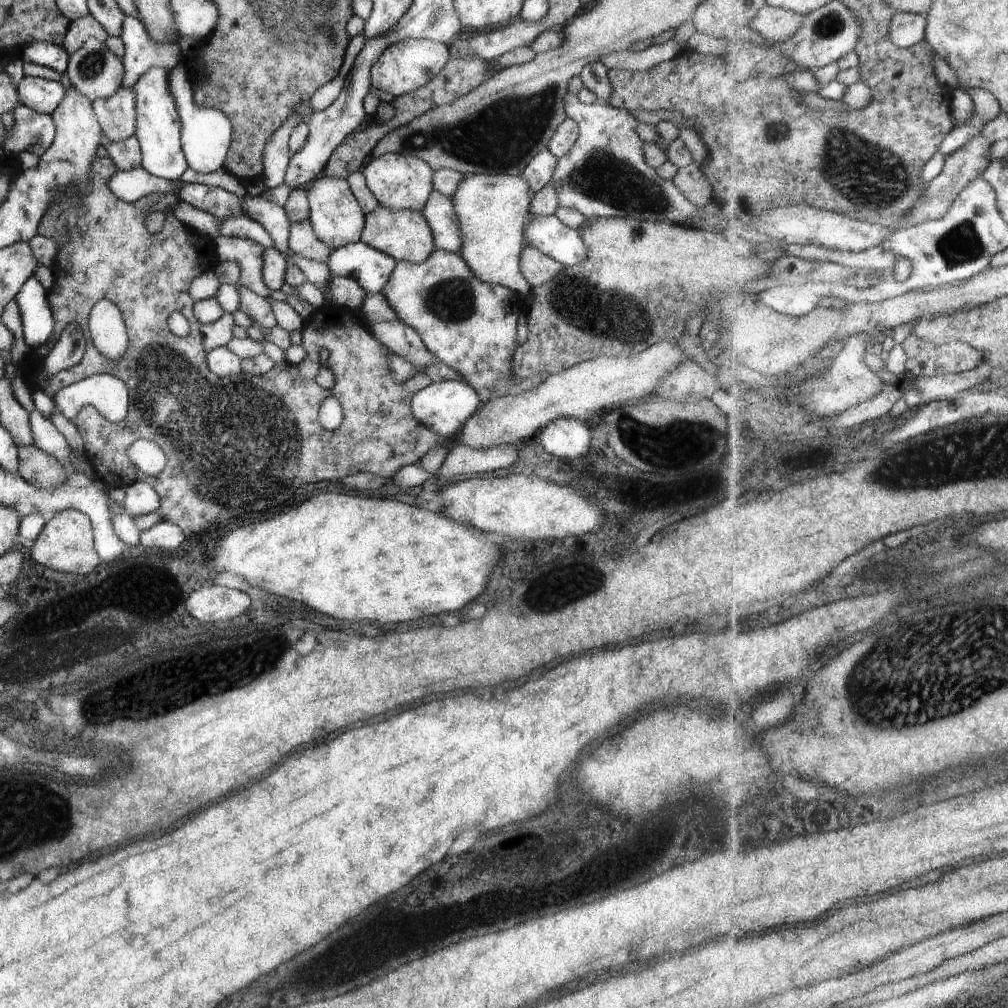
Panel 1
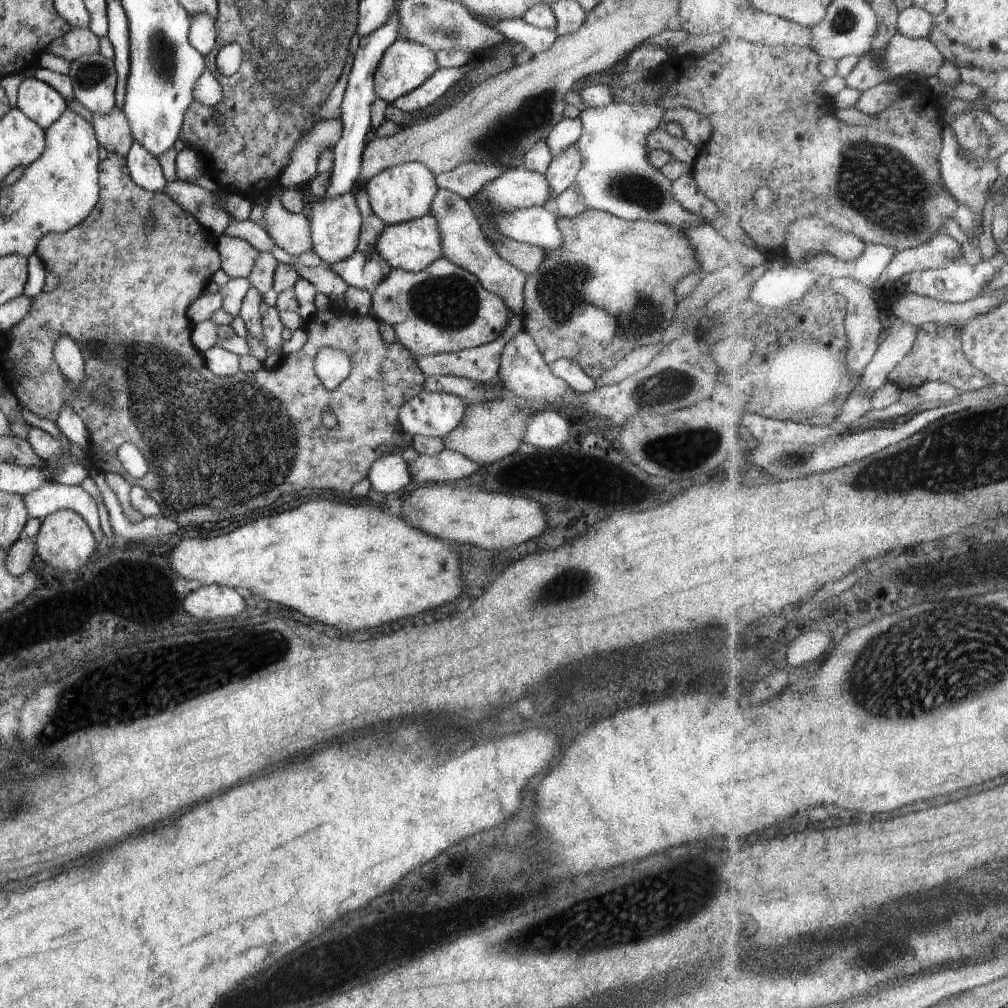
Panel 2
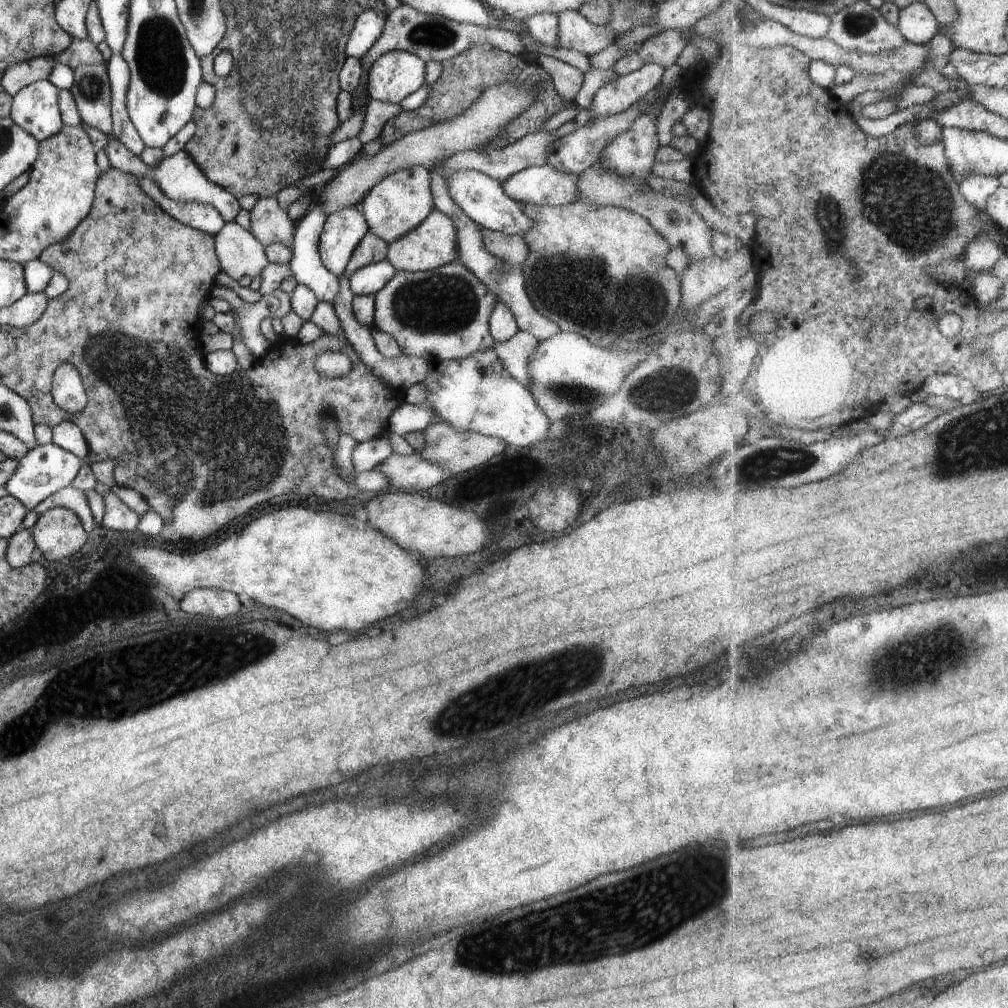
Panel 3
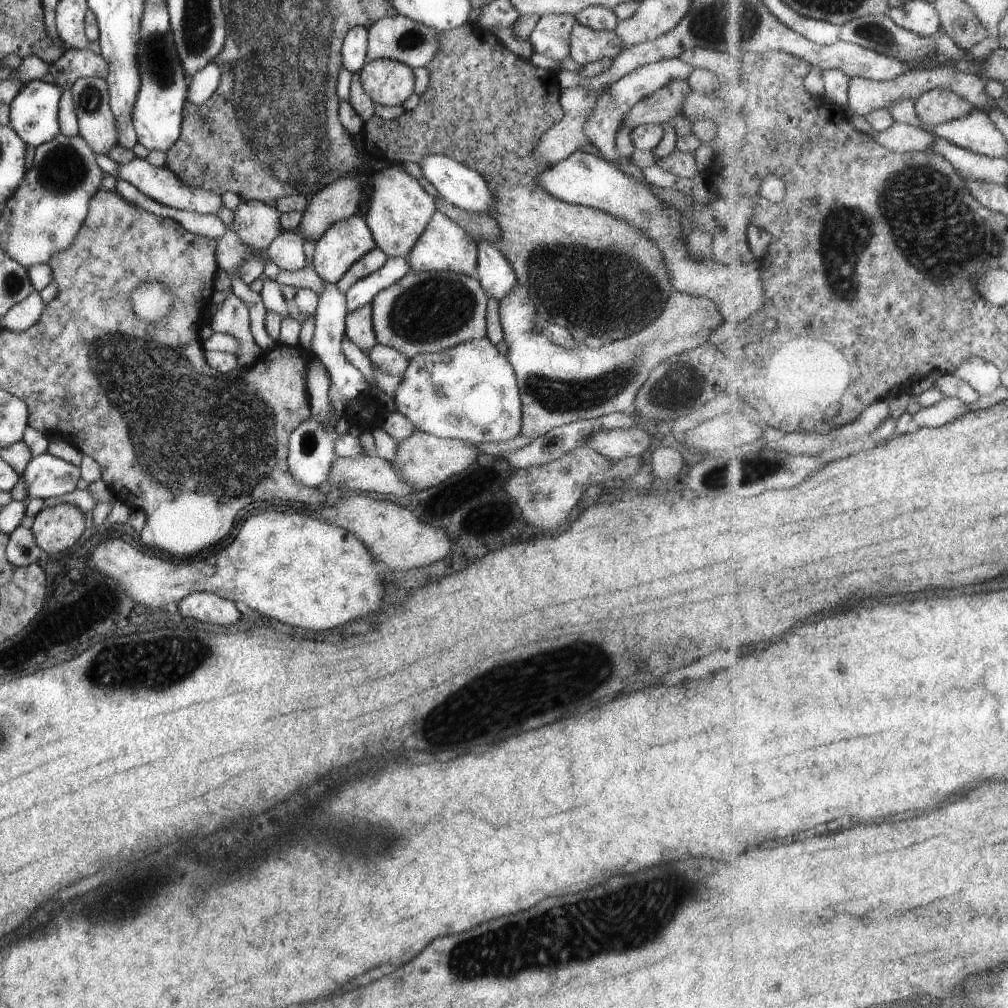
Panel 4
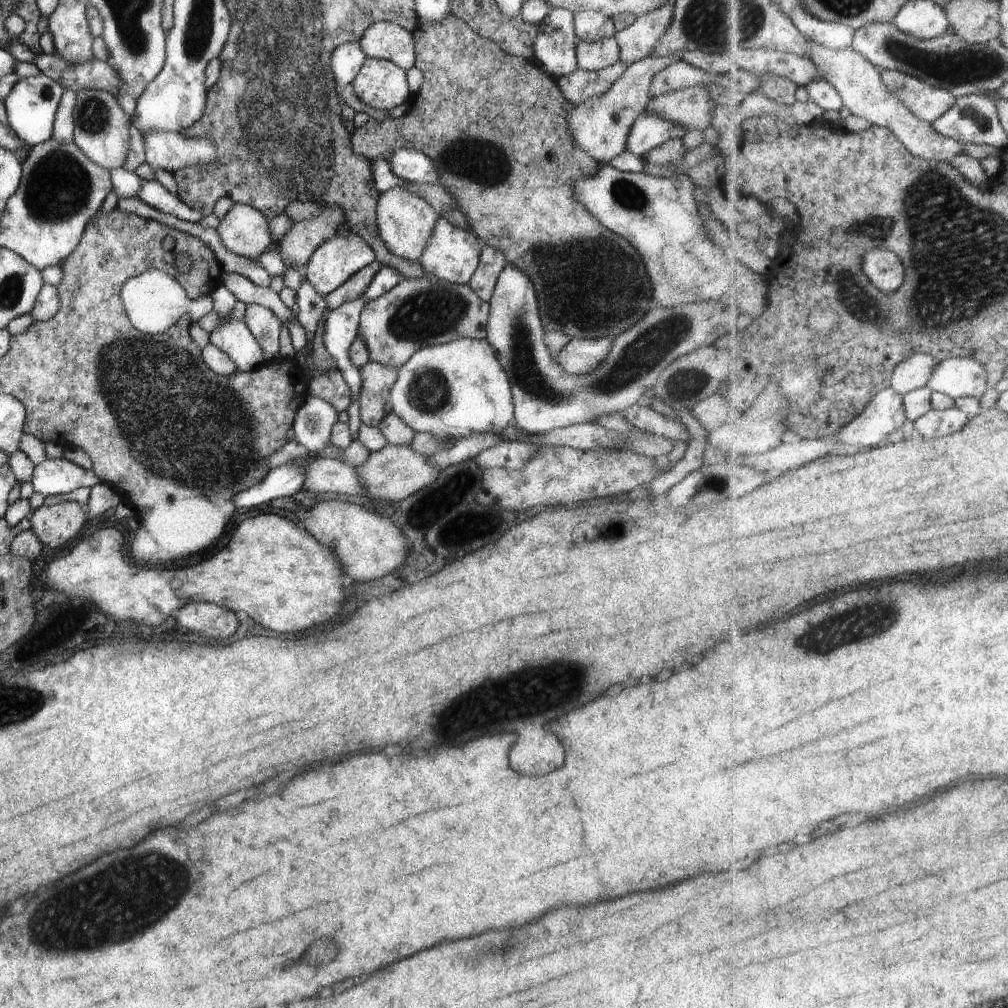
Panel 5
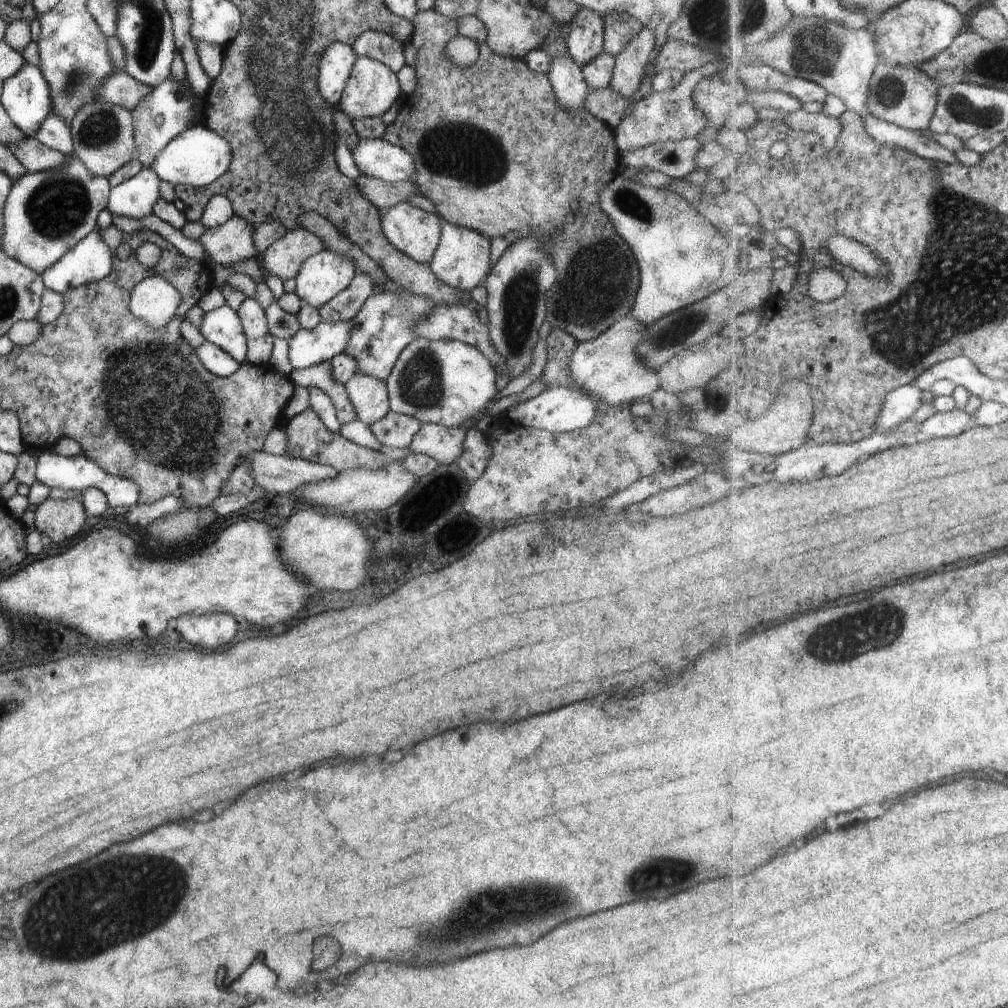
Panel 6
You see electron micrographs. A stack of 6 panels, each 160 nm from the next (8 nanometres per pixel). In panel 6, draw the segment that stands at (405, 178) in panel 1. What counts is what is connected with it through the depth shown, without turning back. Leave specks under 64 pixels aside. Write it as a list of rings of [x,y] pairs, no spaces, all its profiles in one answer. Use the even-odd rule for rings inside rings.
[[[407,202],[394,204],[390,209],[383,210],[380,225],[385,238],[401,253],[414,262],[428,263],[437,248],[443,220],[435,213],[428,213],[413,208]]]

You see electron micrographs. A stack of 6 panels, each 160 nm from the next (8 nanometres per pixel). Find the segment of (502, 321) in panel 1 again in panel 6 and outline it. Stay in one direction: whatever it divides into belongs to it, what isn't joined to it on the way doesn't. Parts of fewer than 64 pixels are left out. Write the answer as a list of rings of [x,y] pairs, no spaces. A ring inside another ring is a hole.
[[[381,291],[369,295],[350,321],[350,333],[342,352],[355,359],[354,374],[385,381],[398,354],[414,338],[459,341],[475,346],[487,357],[495,374],[503,374],[506,370],[504,358],[497,354],[489,340],[486,307],[473,301],[469,296],[461,305],[437,305],[431,299],[417,297],[409,291]]]

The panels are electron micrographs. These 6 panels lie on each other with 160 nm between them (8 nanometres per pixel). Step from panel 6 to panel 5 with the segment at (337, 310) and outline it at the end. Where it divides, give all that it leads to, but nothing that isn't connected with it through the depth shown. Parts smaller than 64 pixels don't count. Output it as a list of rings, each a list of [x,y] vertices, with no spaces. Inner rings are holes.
[[[373,260],[367,266],[360,268],[343,281],[335,290],[324,296],[324,301],[329,310],[337,308],[345,301],[352,301],[366,291],[375,273],[382,267],[379,262]]]

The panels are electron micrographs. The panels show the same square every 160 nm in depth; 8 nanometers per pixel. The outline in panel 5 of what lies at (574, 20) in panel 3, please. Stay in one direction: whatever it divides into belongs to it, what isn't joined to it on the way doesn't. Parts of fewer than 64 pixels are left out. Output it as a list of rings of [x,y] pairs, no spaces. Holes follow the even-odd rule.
[[[614,37],[576,45],[576,65],[582,71],[598,71],[618,61],[618,44]]]

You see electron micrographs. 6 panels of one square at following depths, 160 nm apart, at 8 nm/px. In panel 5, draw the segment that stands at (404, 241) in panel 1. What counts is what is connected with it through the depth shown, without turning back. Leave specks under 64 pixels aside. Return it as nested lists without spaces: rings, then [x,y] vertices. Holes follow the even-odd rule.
[[[438,217],[418,261],[427,276],[457,285],[467,285],[477,268],[481,246],[481,242],[471,230],[452,225]]]

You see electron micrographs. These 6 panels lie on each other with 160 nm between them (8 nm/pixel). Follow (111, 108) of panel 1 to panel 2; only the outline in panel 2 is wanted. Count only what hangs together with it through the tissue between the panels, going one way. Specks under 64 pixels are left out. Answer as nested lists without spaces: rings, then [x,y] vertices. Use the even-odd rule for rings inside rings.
[[[113,106],[104,115],[93,113],[92,127],[99,146],[109,153],[126,156],[133,138],[122,108]]]

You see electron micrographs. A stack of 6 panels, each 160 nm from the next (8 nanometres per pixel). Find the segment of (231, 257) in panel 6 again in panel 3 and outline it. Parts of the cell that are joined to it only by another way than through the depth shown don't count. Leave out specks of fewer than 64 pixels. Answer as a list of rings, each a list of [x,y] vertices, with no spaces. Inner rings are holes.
[[[276,194],[257,199],[255,204],[248,210],[248,215],[250,221],[247,230],[255,237],[257,242],[260,242],[263,246],[272,242],[285,243],[291,246],[295,224],[288,217],[286,211],[278,205]]]

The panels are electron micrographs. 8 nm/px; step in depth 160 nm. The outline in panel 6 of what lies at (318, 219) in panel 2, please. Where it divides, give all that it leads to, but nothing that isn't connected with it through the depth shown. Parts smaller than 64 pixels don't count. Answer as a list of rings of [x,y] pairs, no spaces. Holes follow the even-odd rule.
[[[322,249],[306,258],[294,276],[294,293],[303,304],[318,309],[355,276],[353,263],[344,256]]]

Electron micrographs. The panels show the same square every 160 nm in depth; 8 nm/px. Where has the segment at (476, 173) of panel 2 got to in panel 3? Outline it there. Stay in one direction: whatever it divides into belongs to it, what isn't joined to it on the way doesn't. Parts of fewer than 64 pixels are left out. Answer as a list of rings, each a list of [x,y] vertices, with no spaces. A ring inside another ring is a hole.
[[[539,129],[532,133],[522,136],[519,140],[512,142],[510,145],[502,149],[495,149],[489,153],[478,153],[477,151],[459,151],[449,155],[442,162],[441,176],[445,178],[453,171],[458,170],[476,170],[498,180],[502,183],[506,178],[509,178],[517,171],[527,167],[545,165],[547,160],[548,146],[554,141],[551,131]]]

